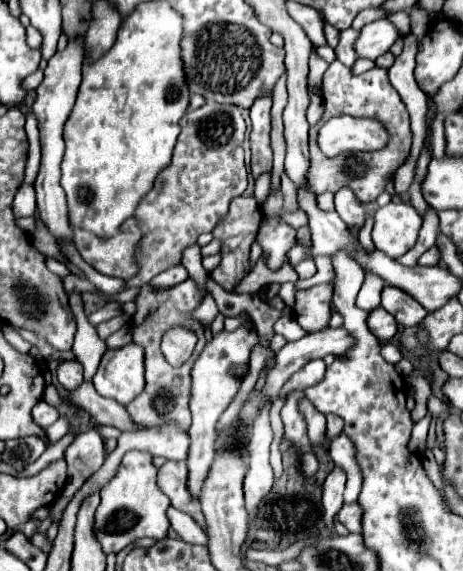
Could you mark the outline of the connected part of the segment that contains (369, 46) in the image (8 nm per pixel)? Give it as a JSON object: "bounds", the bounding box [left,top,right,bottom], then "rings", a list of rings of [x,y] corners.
{"bounds":[354,20,398,60],"rings":[[[376,20],[366,24],[360,30],[358,40],[354,42],[354,52],[358,58],[370,58],[376,60],[384,52],[390,50],[390,46],[396,42],[398,30],[388,20]]]}

